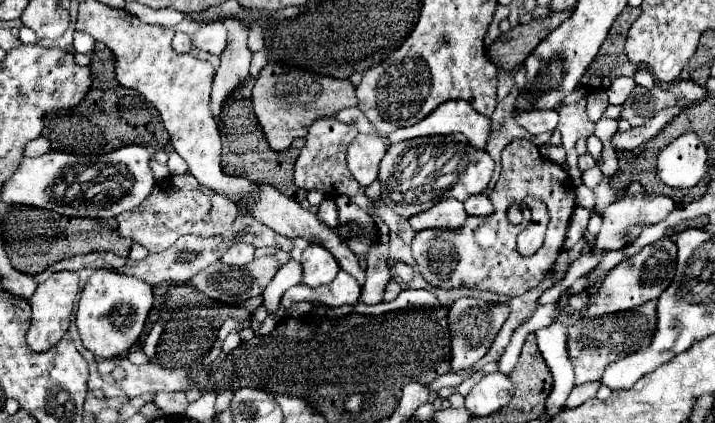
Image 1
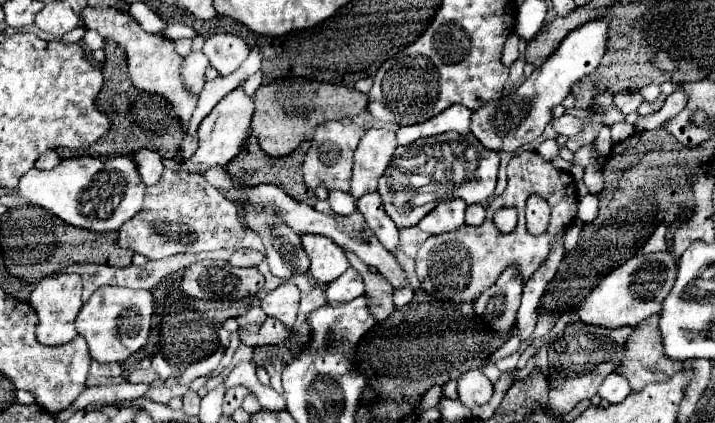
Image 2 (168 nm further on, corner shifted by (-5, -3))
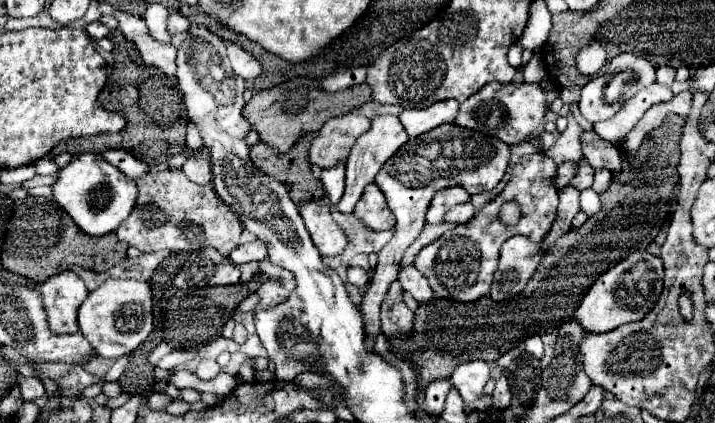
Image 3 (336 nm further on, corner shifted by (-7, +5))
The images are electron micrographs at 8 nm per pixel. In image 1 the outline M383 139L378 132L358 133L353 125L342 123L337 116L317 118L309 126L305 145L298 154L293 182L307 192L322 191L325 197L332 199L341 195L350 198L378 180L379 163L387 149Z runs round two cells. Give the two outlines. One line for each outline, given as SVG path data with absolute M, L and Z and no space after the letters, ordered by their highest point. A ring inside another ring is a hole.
M337 116L317 118L309 126L305 136L305 145L300 149L293 173L293 182L298 188L307 192L322 191L325 197L336 199L341 195L352 197L360 191L360 185L353 177L346 163L347 151L350 143L358 134L353 125L347 125L337 119Z
M378 132L358 133L348 147L346 163L361 189L378 180L379 163L387 149L383 139Z

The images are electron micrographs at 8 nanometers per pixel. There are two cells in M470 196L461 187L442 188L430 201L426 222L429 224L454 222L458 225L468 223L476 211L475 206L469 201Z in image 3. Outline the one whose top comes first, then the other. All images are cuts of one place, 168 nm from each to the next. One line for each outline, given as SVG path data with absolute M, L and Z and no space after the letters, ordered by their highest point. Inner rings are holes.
M451 186L442 188L432 197L426 214L426 222L429 224L440 223L450 209L465 204L470 200L470 194L464 188Z
M468 201L465 204L459 204L459 206L450 209L441 222L454 222L458 225L468 223L468 221L475 215L475 211L475 206Z

